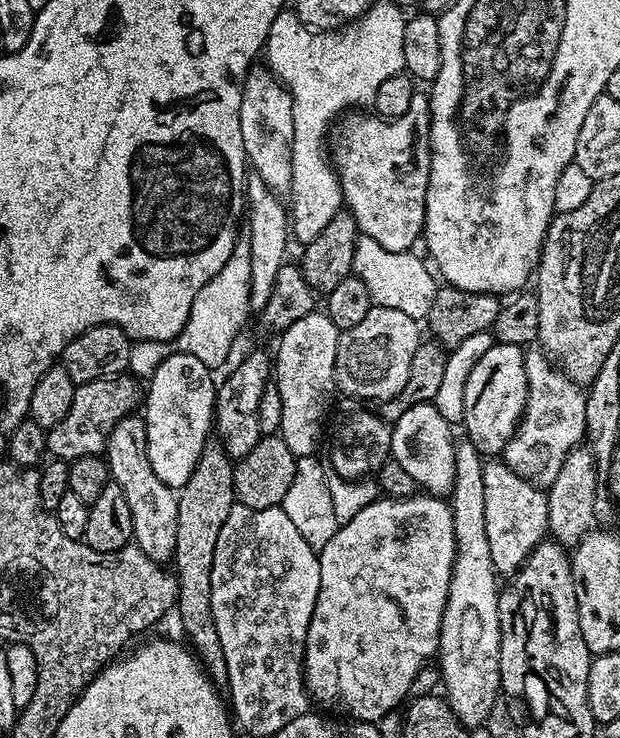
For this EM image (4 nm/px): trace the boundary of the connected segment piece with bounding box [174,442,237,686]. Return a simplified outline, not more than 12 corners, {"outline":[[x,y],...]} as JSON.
{"outline":[[204,445],[176,501],[174,575],[183,639],[228,682],[210,602],[234,461]]}

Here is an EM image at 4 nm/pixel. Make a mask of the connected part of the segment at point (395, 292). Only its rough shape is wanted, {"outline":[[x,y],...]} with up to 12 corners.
{"outline":[[356,242],[352,271],[373,305],[420,322],[438,280],[412,250]]}

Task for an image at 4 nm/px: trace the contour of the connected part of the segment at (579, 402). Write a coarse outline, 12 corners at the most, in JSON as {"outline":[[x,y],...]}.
{"outline":[[525,351],[524,417],[502,459],[547,490],[585,439],[588,397]]}

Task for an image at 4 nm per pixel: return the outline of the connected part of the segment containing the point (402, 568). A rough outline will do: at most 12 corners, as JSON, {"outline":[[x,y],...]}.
{"outline":[[377,498],[318,552],[304,684],[379,722],[440,647],[447,499]]}

